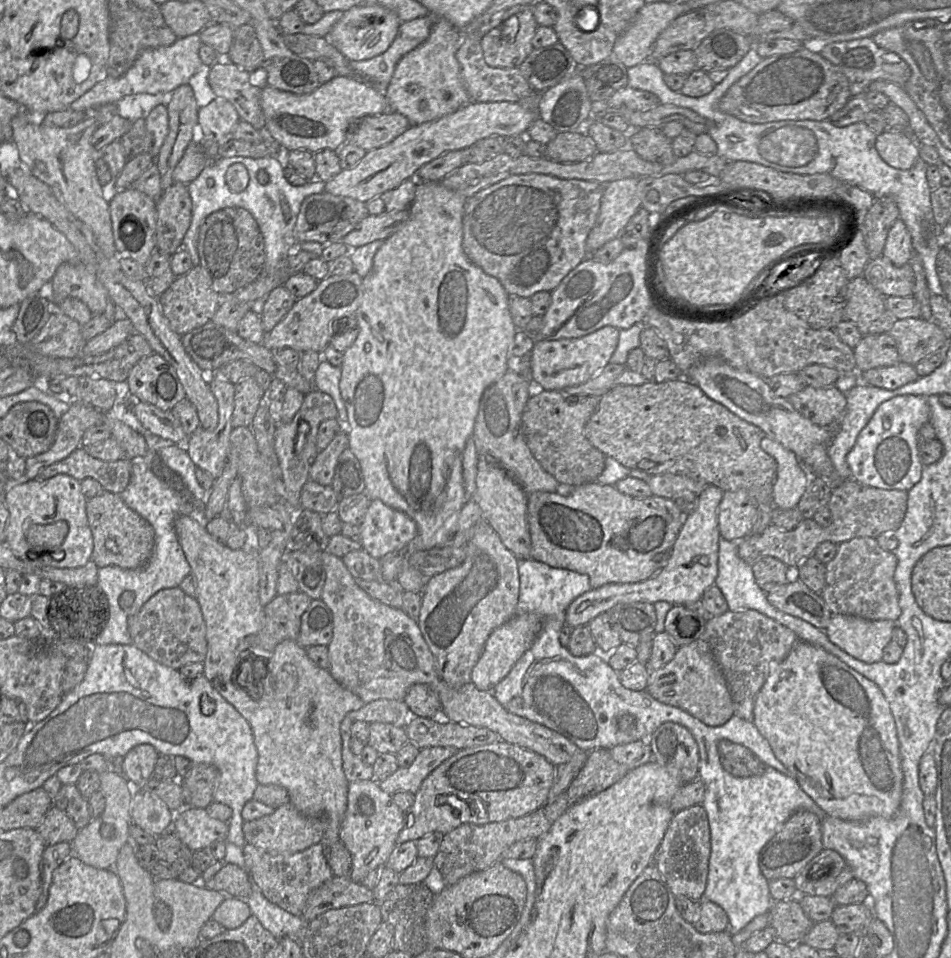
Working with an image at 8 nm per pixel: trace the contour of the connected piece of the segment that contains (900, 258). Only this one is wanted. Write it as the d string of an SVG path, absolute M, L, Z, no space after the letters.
M898 218L890 227L882 255L894 265L902 266L913 256L911 236L904 222Z

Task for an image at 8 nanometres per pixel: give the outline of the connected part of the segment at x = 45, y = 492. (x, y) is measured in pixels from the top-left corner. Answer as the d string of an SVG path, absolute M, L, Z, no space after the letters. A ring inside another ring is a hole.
M57 474L47 480L32 479L12 483L3 497L9 511L5 543L16 557L23 561L34 561L36 566L77 568L86 565L91 560L94 550L93 535L87 517L87 500L81 491L81 481L67 474ZM57 521L65 521L69 526L69 532L58 552L29 550L29 528L34 524L51 524ZM60 552L65 553L64 557L56 560L54 555Z

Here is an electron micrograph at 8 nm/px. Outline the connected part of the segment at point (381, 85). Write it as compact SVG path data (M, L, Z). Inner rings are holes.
M398 35L382 54L368 60L349 61L349 64L358 75L384 92L392 79L397 63L420 44L421 42L416 39Z

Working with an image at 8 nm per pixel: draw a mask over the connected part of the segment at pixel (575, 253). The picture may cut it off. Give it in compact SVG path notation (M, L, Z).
M521 174L510 176L496 184L480 190L468 198L464 206L462 248L467 258L485 273L497 278L509 296L530 298L539 291L553 291L562 279L576 268L589 254L586 249L586 239L593 228L600 210L601 199L604 194L604 185L595 181L579 179L560 179L545 174Z

